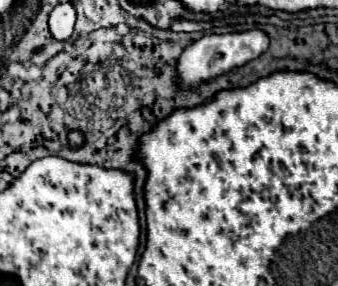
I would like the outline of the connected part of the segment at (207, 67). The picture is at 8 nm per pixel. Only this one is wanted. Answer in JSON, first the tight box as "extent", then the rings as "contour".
{"extent":[177,30,269,88],"contour":[[[243,30],[233,34],[207,34],[187,46],[177,62],[179,84],[187,88],[195,88],[203,80],[211,80],[235,66],[243,66],[245,62],[257,58],[269,46],[269,36],[263,30]]]}

